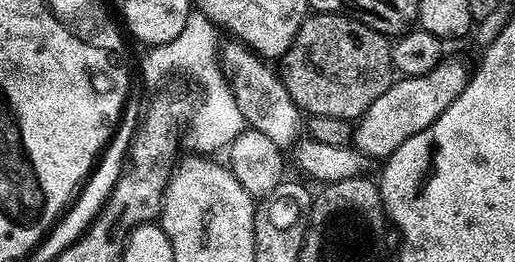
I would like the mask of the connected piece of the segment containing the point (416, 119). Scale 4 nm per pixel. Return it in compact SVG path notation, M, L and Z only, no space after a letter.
M441 61L434 71L426 75L393 80L389 89L378 95L378 99L374 99L374 103L370 103L370 107L355 122L355 148L369 159L387 159L394 151L398 151L398 147L402 147L402 143L406 143L406 139L410 139L410 135L418 135L418 131L430 127L430 123L434 123L434 119L438 119L438 115L442 115L442 111L446 111L454 99L458 99L468 84L469 70L452 69L450 61Z

